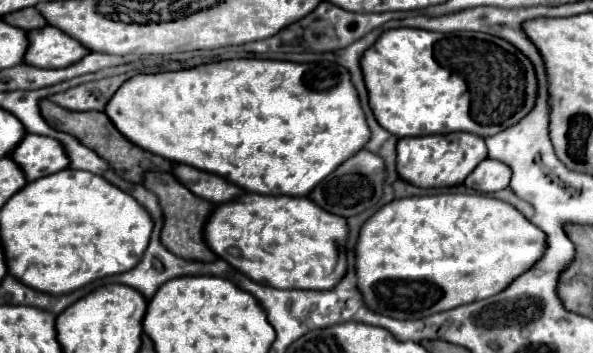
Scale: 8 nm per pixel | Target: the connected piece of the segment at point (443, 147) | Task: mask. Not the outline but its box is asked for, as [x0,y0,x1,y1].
[396,132,488,188]

